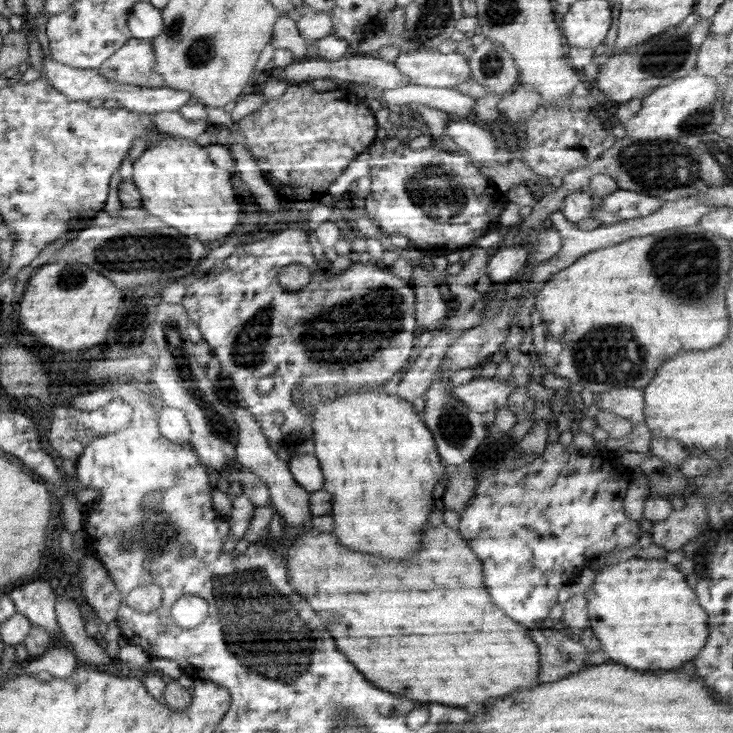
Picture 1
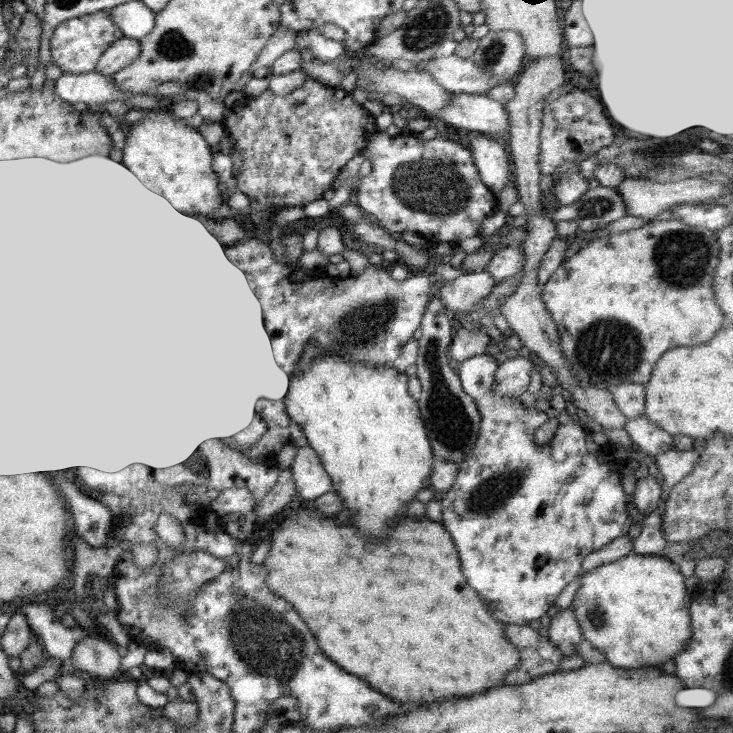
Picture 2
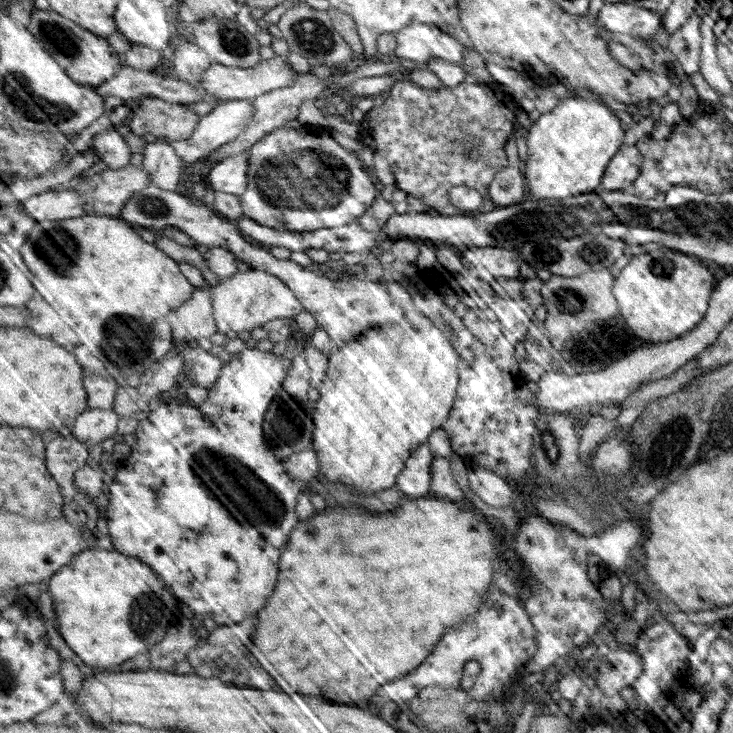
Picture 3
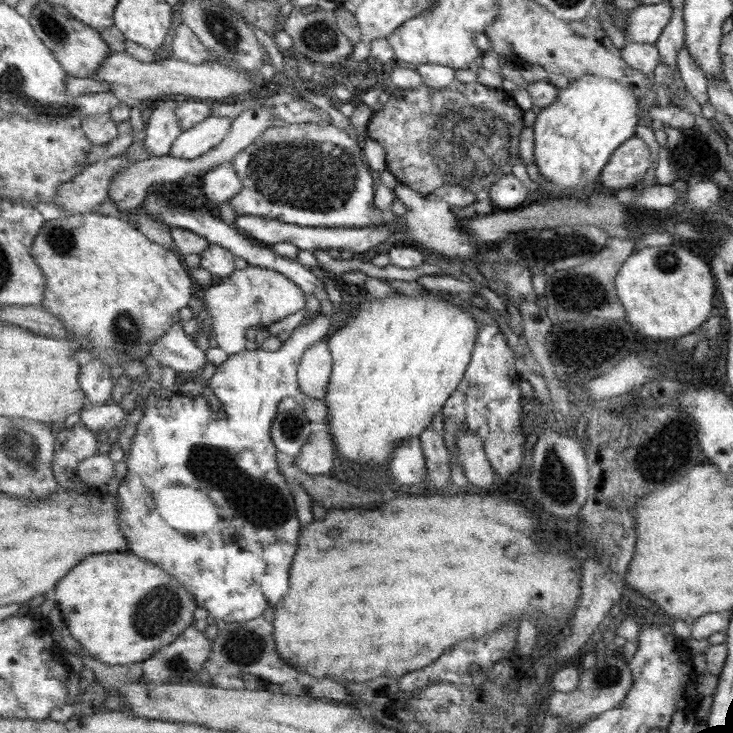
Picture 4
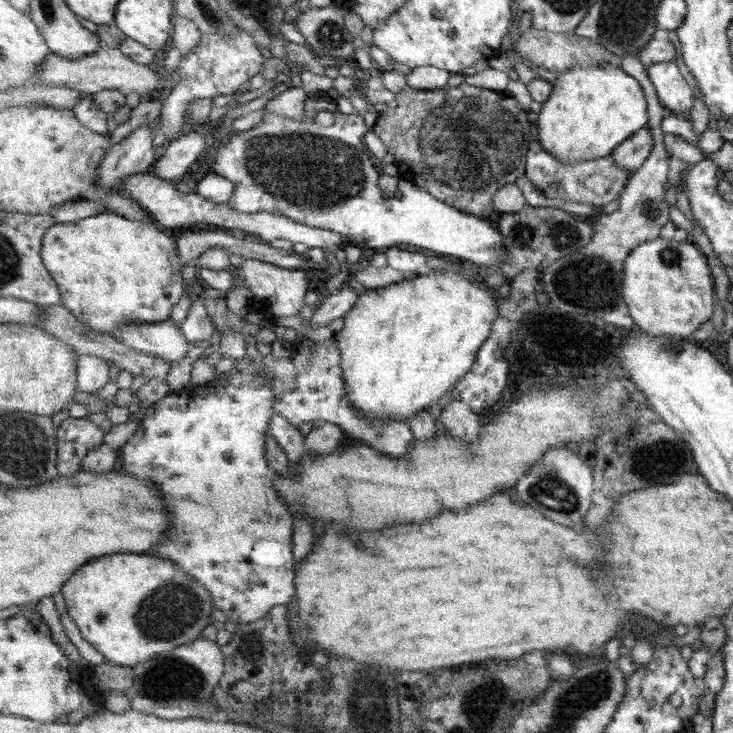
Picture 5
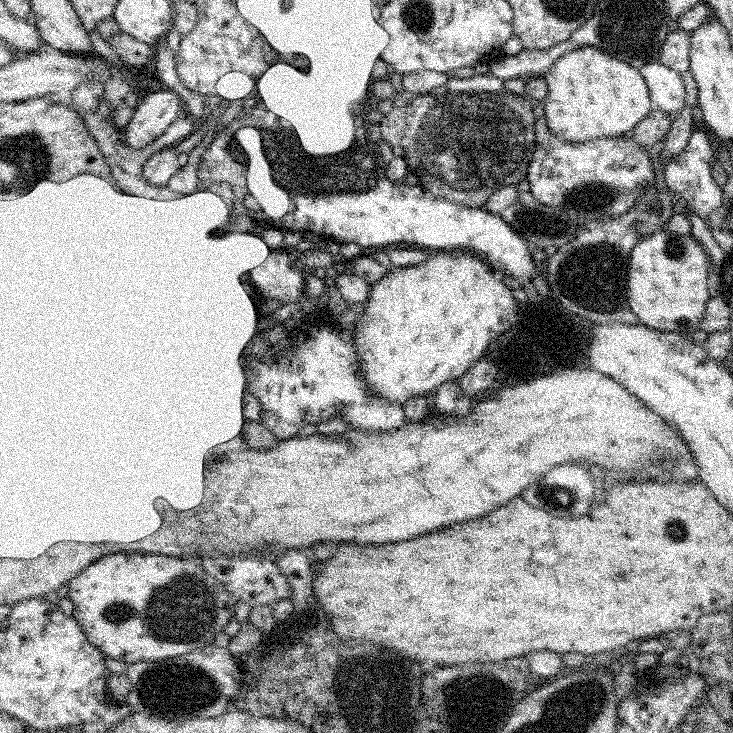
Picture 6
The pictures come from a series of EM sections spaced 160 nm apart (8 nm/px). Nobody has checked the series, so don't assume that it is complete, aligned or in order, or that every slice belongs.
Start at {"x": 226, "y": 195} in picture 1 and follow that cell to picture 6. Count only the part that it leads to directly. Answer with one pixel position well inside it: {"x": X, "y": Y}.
{"x": 592, "y": 95}

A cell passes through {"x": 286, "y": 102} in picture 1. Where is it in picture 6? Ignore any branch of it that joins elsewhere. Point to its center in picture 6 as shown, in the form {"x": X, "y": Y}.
{"x": 464, "y": 147}

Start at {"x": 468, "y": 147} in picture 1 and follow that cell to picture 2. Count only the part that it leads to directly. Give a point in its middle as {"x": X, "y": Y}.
{"x": 490, "y": 160}

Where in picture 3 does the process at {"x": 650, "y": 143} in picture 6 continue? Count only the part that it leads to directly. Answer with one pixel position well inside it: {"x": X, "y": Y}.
{"x": 625, "y": 167}

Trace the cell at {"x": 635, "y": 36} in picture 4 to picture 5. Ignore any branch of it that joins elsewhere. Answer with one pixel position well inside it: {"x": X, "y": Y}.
{"x": 672, "y": 9}

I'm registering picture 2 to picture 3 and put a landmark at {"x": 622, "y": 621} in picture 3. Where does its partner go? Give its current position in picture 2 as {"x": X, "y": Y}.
{"x": 110, "y": 621}

